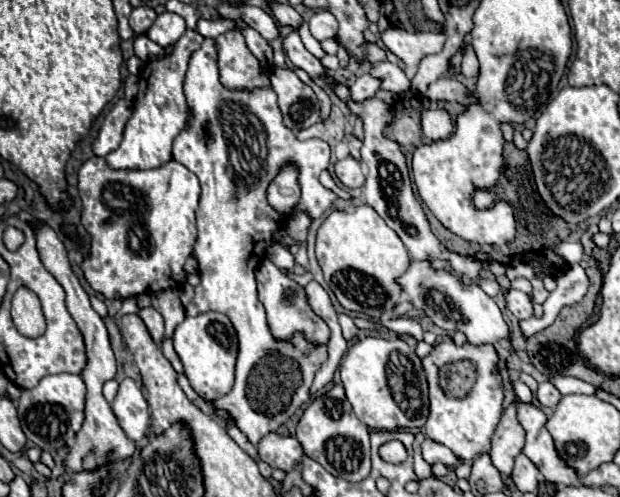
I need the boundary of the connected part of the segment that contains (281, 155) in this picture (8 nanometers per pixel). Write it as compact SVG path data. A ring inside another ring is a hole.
M204 39L200 49L192 53L184 79L190 121L172 145L174 159L198 177L202 189L196 213L198 241L194 247L202 281L196 287L192 303L186 307L186 315L218 311L232 321L238 335L236 379L230 393L216 399L214 405L230 411L238 429L252 445L258 445L264 435L278 431L308 401L312 379L328 359L326 347L310 345L300 333L290 343L280 343L270 335L264 307L256 295L254 271L274 243L272 233L284 225L284 219L266 203L266 187L282 165L296 163L302 187L296 211L308 211L316 219L332 207L338 195L318 181L330 161L328 143L322 139L298 141L282 125L276 93L270 87L252 91L226 89L220 83L216 59L214 39ZM270 355L274 361L276 357L284 357L290 365L262 365Z

